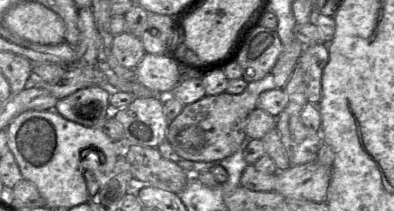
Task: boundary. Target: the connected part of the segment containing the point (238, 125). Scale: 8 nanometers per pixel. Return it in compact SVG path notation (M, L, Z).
M298 40L282 44L282 51L270 73L261 80L249 82L241 94L224 92L218 95L206 95L194 103L184 105L181 113L169 123L166 138L178 156L186 161L214 162L237 152L247 139L247 119L257 108L260 95L268 90L285 87L303 49L304 46Z

